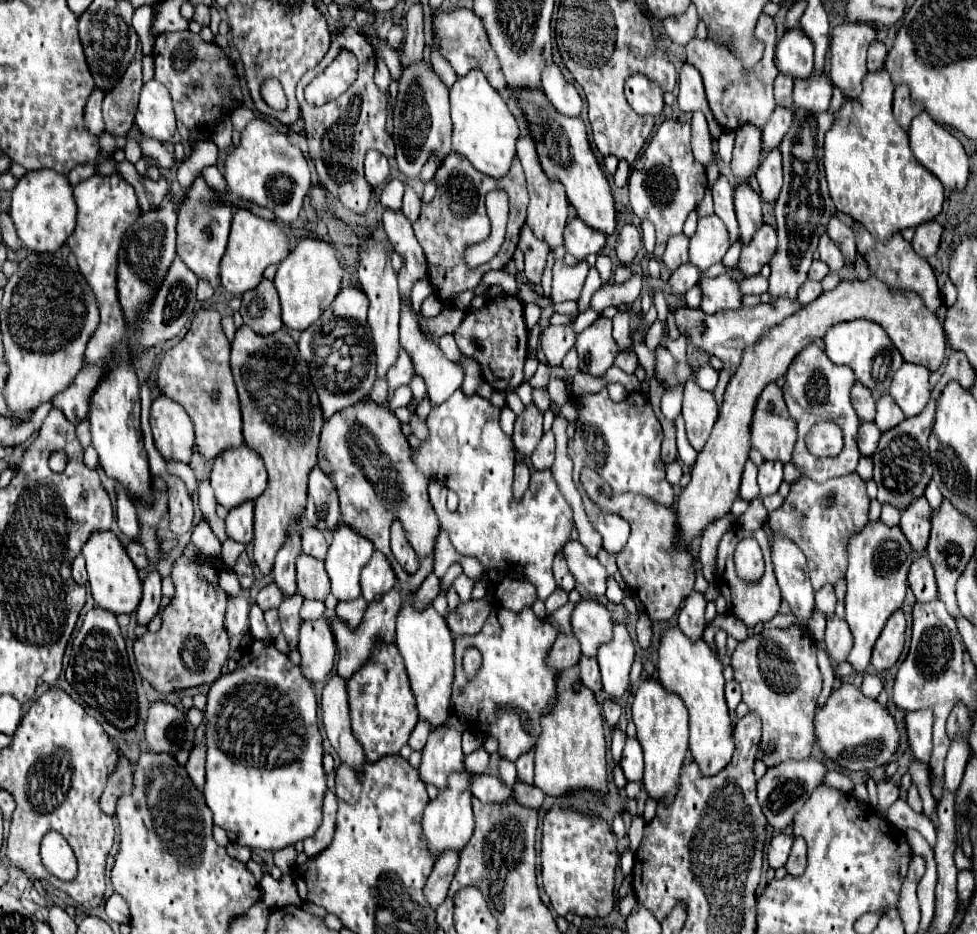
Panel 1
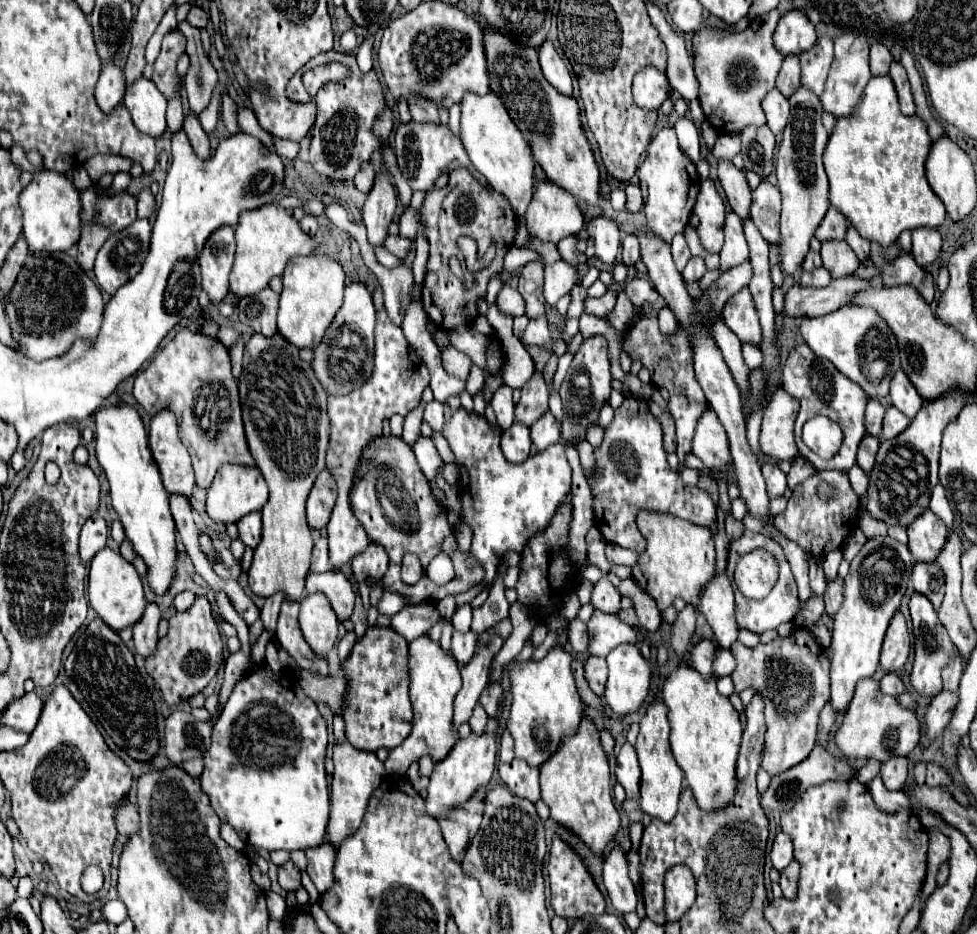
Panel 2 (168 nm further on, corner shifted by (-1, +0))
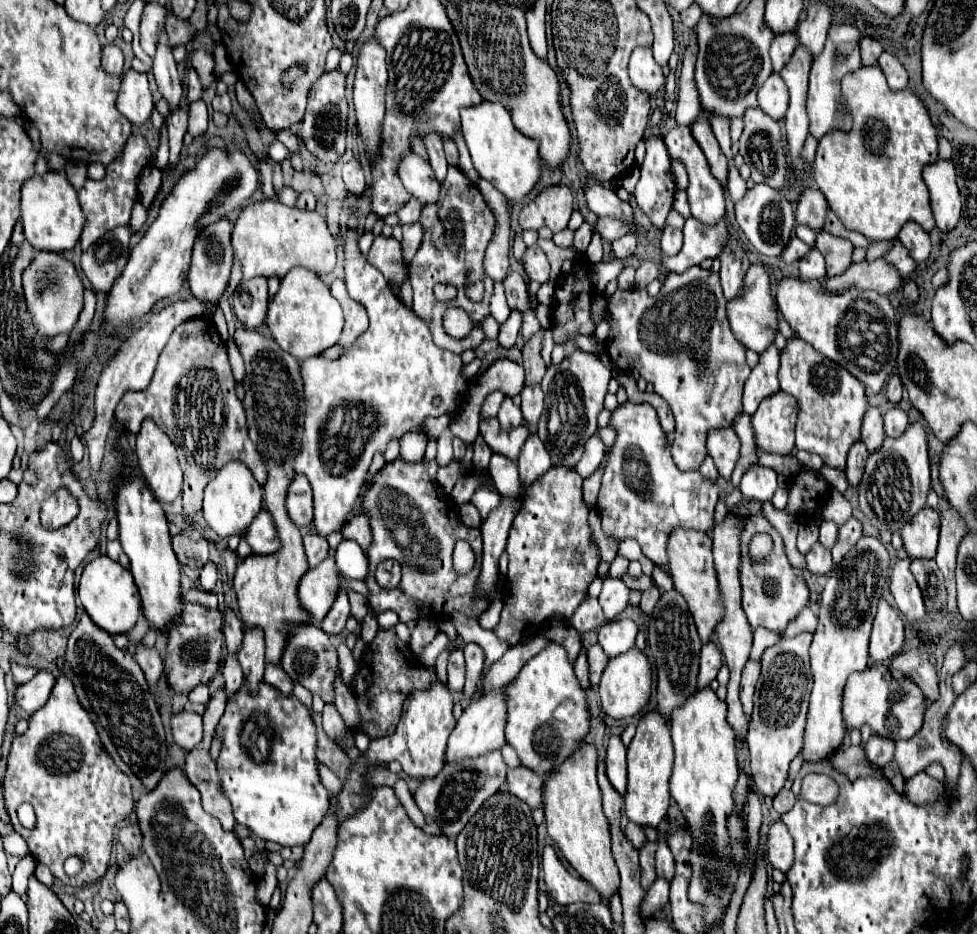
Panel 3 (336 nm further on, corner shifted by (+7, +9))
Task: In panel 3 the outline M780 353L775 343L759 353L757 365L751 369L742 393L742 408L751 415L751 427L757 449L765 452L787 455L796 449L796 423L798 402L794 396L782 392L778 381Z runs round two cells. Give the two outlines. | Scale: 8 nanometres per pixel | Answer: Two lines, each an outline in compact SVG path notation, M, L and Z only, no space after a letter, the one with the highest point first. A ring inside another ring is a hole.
M775 343L759 353L759 361L751 369L742 393L742 408L747 414L753 415L764 398L779 391L779 365L780 353Z
M779 389L764 398L751 415L757 449L778 455L794 452L797 420L798 402L794 396Z

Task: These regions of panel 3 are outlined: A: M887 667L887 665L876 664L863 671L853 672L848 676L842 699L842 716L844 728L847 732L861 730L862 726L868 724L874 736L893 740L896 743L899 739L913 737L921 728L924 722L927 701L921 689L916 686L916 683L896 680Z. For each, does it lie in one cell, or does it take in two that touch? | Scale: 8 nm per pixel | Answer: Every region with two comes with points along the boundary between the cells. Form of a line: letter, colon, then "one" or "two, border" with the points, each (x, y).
A: one

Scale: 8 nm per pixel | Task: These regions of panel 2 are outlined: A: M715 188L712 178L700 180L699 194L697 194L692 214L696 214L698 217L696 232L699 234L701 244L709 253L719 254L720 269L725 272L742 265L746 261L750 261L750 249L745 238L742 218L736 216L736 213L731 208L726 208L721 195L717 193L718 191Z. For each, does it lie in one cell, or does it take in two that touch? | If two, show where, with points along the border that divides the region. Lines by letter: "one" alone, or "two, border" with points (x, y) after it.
A: two, border (727, 209), (723, 222), (723, 243), (719, 253)

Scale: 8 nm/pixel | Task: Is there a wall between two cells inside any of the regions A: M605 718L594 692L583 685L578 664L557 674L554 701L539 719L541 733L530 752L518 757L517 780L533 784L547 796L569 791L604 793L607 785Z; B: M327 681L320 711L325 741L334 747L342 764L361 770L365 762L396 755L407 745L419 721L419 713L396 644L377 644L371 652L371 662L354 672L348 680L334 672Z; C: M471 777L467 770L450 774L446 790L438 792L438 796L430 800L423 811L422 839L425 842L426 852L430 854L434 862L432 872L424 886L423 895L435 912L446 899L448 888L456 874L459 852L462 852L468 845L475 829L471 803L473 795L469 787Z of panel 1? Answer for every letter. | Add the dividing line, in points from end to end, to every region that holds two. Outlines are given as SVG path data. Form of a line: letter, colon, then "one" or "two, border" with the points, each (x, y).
A: two, border (534, 749), (534, 767), (533, 784)
B: two, border (347, 680), (346, 691), (349, 705), (350, 730), (352, 735), (361, 744), (366, 761)
C: two, border (458, 852), (449, 849), (434, 863)

